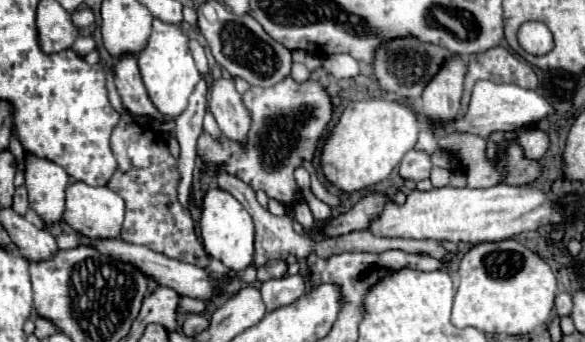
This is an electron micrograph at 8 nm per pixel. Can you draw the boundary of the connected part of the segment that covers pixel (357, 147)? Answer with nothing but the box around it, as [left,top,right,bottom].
[321,97,419,193]

